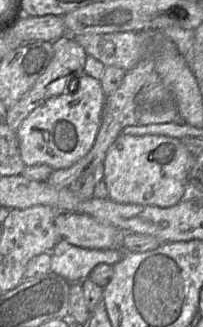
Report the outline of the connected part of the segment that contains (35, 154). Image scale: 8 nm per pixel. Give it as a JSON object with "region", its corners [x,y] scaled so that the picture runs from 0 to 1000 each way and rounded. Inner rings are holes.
{"region":[[[433,229],[360,232],[335,275],[355,284],[256,297],[163,336],[79,398],[103,483],[128,508],[232,502],[266,523],[340,514],[458,450],[527,297],[498,251]]]}

